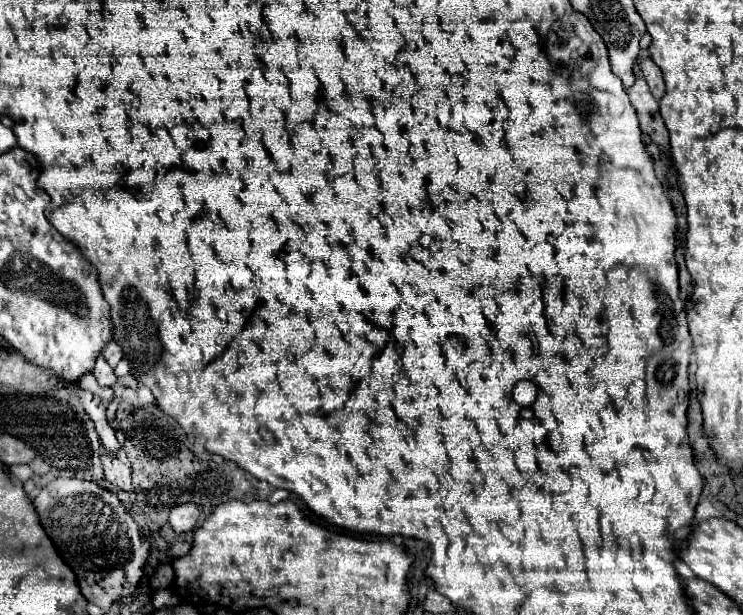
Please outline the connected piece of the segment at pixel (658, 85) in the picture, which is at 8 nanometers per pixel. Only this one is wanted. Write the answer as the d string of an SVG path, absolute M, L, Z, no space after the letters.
M647 58L647 60L641 62L641 74L643 74L643 78L647 80L651 94L659 100L659 98L665 94L665 84L663 84L663 74L661 74L661 70L655 66L655 62L653 62L651 58Z

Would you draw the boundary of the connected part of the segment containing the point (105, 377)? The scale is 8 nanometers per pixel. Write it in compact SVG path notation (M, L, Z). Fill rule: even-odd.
M103 356L97 358L97 364L95 364L95 370L93 370L99 386L113 386L115 384L115 374L113 374L113 368L105 362Z

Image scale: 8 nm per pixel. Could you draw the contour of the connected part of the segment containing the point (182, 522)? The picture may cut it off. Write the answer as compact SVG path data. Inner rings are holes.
M195 504L175 506L175 508L171 510L171 516L169 516L169 524L171 524L171 528L173 528L177 534L195 530L197 520L199 520L199 510L197 510Z

